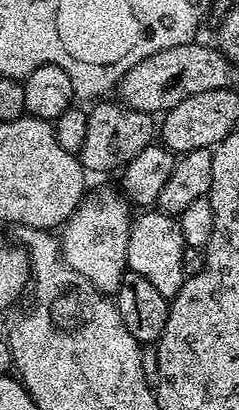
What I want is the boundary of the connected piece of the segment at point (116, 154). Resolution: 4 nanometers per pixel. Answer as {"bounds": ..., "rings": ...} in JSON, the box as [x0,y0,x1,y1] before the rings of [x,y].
{"bounds":[77,102,157,173],"rings":[[[107,102],[96,103],[88,111],[89,127],[85,133],[85,146],[77,154],[88,173],[118,173],[126,168],[129,162],[133,162],[133,158],[137,158],[137,154],[141,154],[145,146],[152,144],[157,136],[157,120],[152,113],[133,110],[119,102],[103,103]]]}

